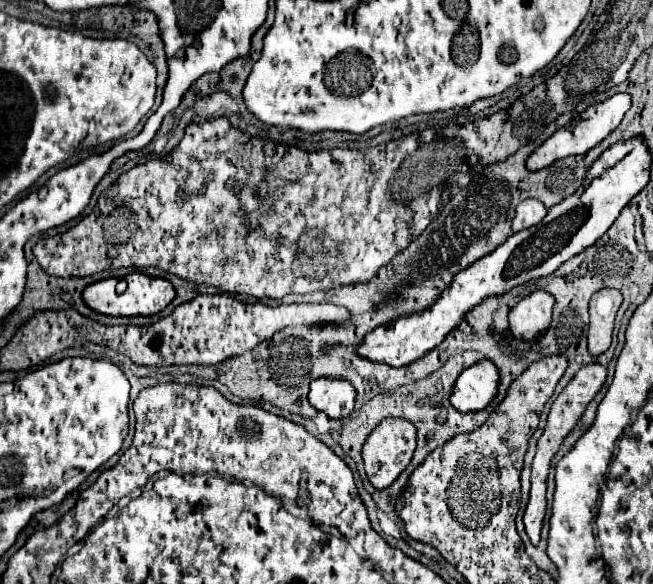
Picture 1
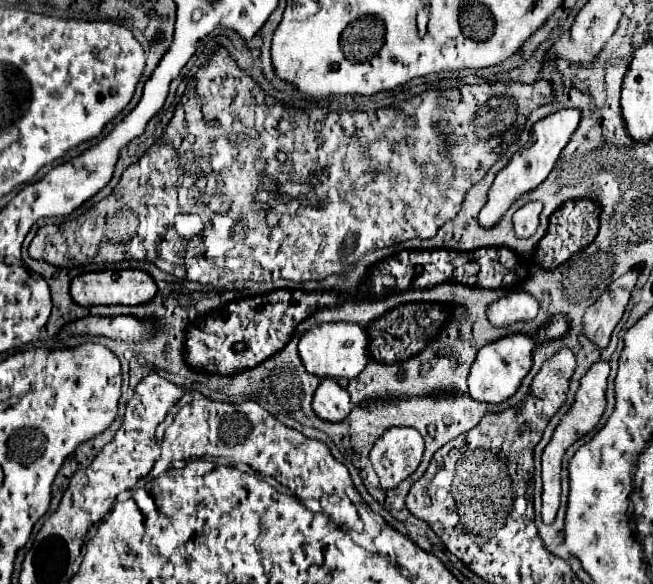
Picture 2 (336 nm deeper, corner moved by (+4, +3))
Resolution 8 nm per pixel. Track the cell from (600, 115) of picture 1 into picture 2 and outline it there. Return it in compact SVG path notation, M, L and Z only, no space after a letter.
M568 108L568 110L558 110L556 114L550 114L550 116L546 116L546 118L542 118L540 122L534 124L534 128L532 128L532 132L530 132L530 140L526 142L526 146L520 148L520 150L512 156L512 160L508 162L508 166L502 168L502 170L496 174L496 180L494 180L490 192L488 192L488 202L486 202L486 206L480 210L480 216L478 216L478 222L480 222L480 226L482 226L484 230L494 228L494 226L502 220L502 216L506 214L506 210L508 210L522 194L526 194L526 192L538 188L538 186L548 178L548 174L552 172L552 168L554 168L554 164L556 164L560 152L562 152L564 146L568 144L570 134L578 128L578 124L580 124L580 110L572 110L572 108Z

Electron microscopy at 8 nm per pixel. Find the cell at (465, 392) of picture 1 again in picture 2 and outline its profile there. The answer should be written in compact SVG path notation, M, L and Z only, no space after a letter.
M552 314L550 320L534 334L508 334L496 342L486 344L484 348L478 350L476 360L472 364L470 376L468 376L468 388L470 388L470 396L478 402L504 402L510 396L516 394L516 390L520 388L524 376L530 372L532 368L532 352L536 346L546 344L550 340L556 338L564 338L570 330L570 320L564 314Z

